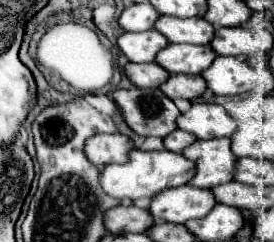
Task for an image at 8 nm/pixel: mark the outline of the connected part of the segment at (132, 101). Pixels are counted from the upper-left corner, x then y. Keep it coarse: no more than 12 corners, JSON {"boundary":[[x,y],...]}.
{"boundary":[[117,89],[113,101],[137,135],[167,137],[179,109],[161,89]]}

